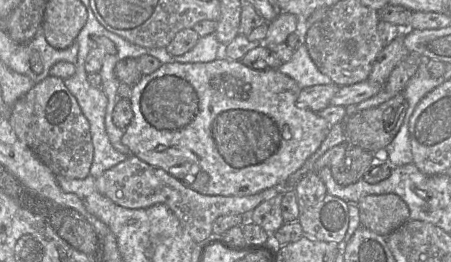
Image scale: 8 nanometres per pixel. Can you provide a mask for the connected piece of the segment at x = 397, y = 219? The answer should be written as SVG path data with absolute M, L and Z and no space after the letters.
M396 194L369 195L358 202L361 225L387 237L410 218L407 204Z

